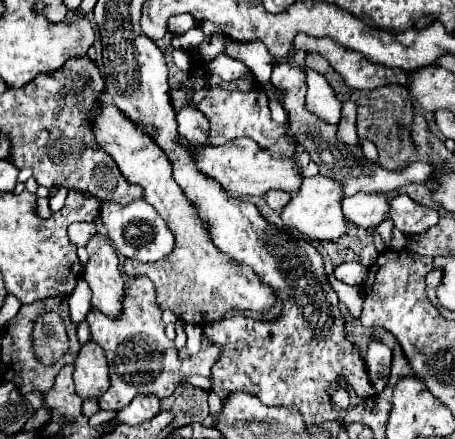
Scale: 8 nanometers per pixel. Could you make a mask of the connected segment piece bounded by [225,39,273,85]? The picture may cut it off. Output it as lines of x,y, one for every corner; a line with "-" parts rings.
229,39
229,41
225,41
225,55
245,63
263,85
269,85
273,57
269,55
269,51
265,49
265,45
261,41

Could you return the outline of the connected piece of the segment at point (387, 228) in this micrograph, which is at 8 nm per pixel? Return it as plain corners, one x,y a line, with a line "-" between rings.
386,219
377,227
370,227
367,229
369,235
374,235
375,233
379,234
386,245
388,246
392,240
392,229
394,225
391,219

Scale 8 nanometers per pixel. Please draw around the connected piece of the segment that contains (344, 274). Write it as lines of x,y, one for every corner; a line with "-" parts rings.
341,263
335,267
333,275
347,285
361,287
367,279
367,267
363,267
361,263

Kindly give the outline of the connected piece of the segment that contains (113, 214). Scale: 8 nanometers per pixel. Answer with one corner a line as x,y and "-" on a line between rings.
105,201
101,209
101,219
107,227
107,235
113,241
115,249
127,259
135,259
141,263
155,263
173,249
173,243
175,243
173,233
167,229
165,221
157,217
157,211
145,201
133,201
125,207

